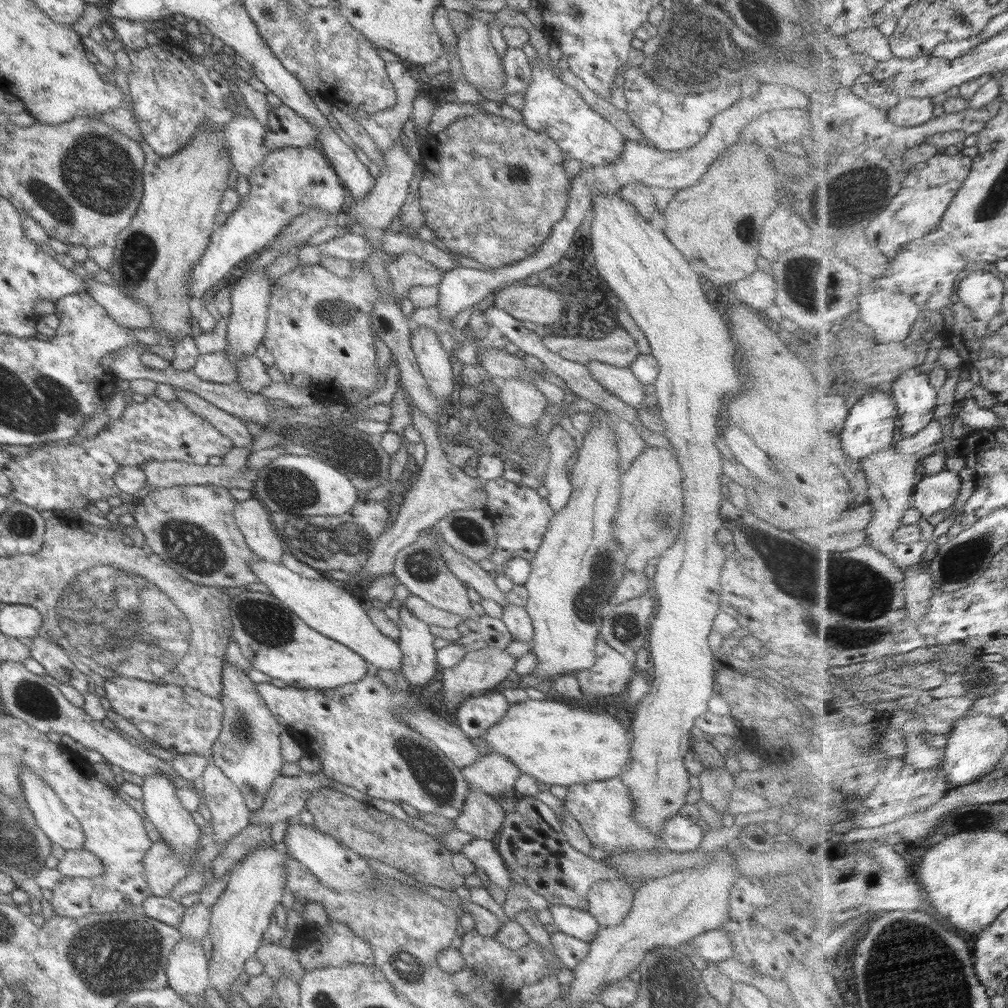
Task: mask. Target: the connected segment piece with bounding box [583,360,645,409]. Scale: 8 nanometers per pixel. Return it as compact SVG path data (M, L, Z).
M596 360L586 361L589 376L600 384L610 395L634 409L639 408L643 400L643 384L641 384L628 368L615 368Z

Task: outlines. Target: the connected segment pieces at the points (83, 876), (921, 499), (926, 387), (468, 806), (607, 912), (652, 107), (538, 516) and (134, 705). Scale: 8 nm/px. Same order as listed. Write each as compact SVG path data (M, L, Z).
M83 848L65 850L56 869L60 875L70 880L87 880L99 876L104 871L101 861Z
M945 470L933 476L923 477L916 485L914 496L914 509L925 519L933 514L947 513L961 488L961 478L957 472Z
M918 366L901 373L889 388L899 411L899 436L911 438L934 421L939 402L938 388L931 384L927 373L920 372Z
M468 788L459 814L453 826L459 832L471 834L475 839L491 840L497 828L502 826L505 813L491 796Z
M624 879L597 881L586 896L589 915L601 927L613 927L627 915L634 891Z
M627 67L622 73L624 112L633 127L643 135L641 142L662 151L680 151L693 146L707 132L711 119L740 98L740 86L721 84L700 93L674 93L662 89L641 67Z
M500 477L483 482L483 486L487 496L483 510L487 515L486 518L491 519L495 537L493 550L476 563L486 573L494 570L501 574L502 566L509 557L524 558L528 561L534 557L536 548L547 531L552 511L546 498L541 498L539 494L536 494L536 490L526 488L519 483L513 483Z
M115 675L103 677L102 687L110 710L132 724L144 738L149 738L170 753L210 756L211 745L221 730L220 699L204 695L194 688Z

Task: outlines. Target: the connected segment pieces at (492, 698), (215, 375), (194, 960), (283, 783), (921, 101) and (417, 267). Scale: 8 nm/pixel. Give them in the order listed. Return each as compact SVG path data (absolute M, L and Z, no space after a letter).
M501 688L467 697L456 704L455 722L467 738L481 738L483 731L497 723L508 706Z
M219 351L211 354L197 355L194 365L190 371L205 382L216 382L219 384L229 384L236 382L236 369L224 355Z
M189 937L179 938L167 957L164 969L166 987L179 997L197 996L204 1002L203 993L209 990L207 962L201 944Z
M321 770L300 771L296 776L277 776L266 792L262 805L257 810L250 811L248 822L271 825L296 819L311 792L328 788L331 781Z
M907 98L886 115L889 121L904 127L921 126L934 118L933 102L931 98Z
M401 253L395 261L390 261L390 259L388 259L383 270L387 272L389 282L392 284L392 297L398 302L401 297L406 298L406 292L412 286L437 286L443 274L439 269L440 268L437 268L433 263L423 260L420 256Z

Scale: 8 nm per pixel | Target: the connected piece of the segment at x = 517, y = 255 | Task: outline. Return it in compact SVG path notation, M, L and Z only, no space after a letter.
M479 114L453 121L445 129L425 138L418 149L420 152L418 165L421 166L422 170L422 179L418 182L418 204L424 224L433 230L436 238L448 247L449 252L453 254L471 258L471 260L487 266L487 268L501 268L506 264L513 264L531 256L539 248L539 244L543 244L543 240L547 238L551 227L563 216L568 201L567 191L570 187L570 178L561 166L564 160L562 152L555 141L551 140L544 132L535 132L522 124L513 124L509 120L491 114Z

